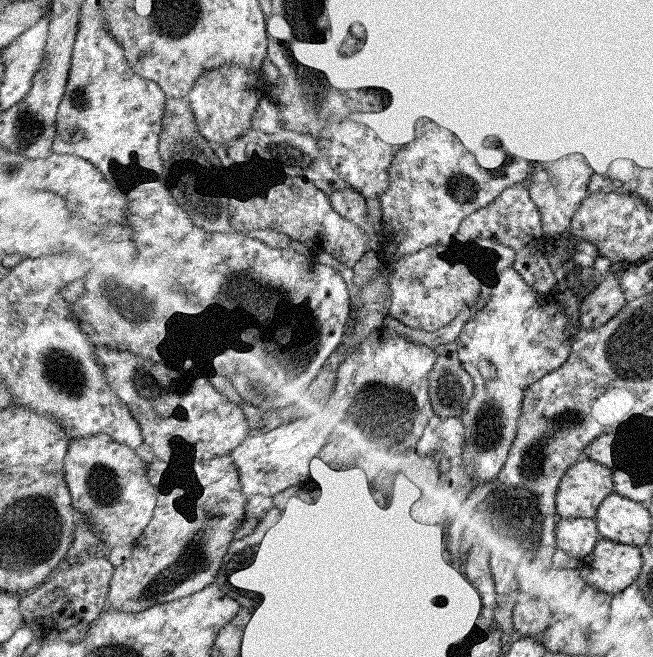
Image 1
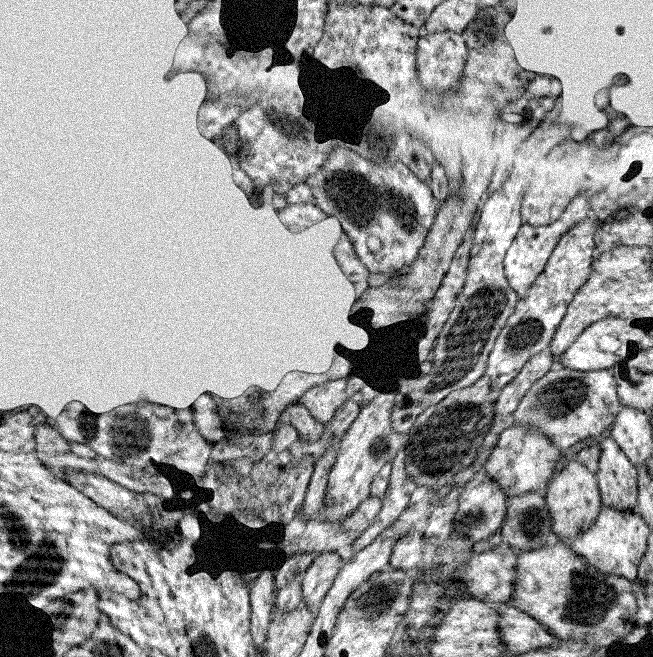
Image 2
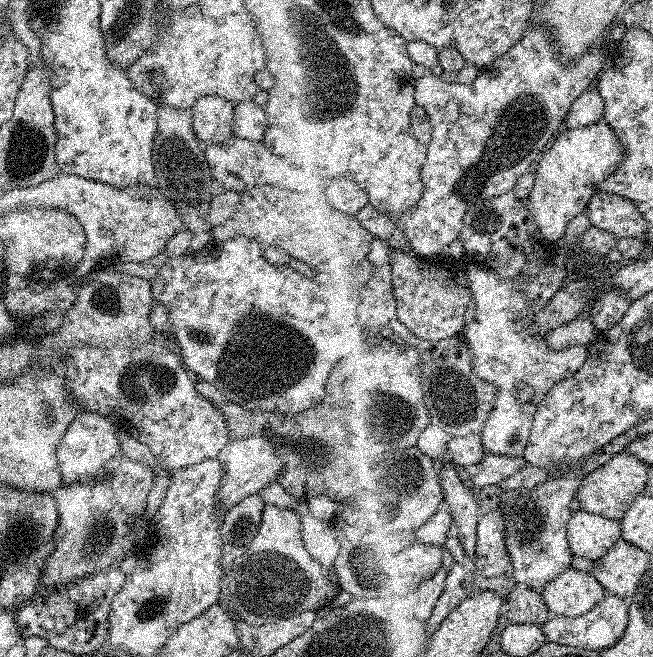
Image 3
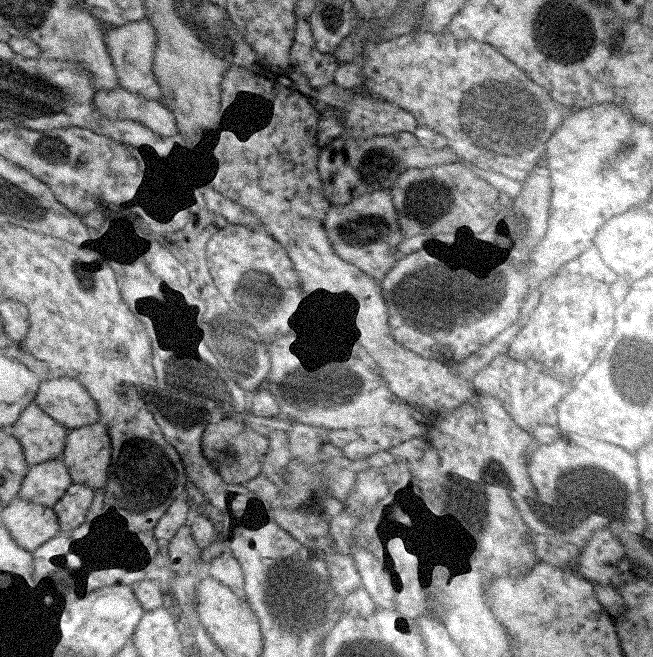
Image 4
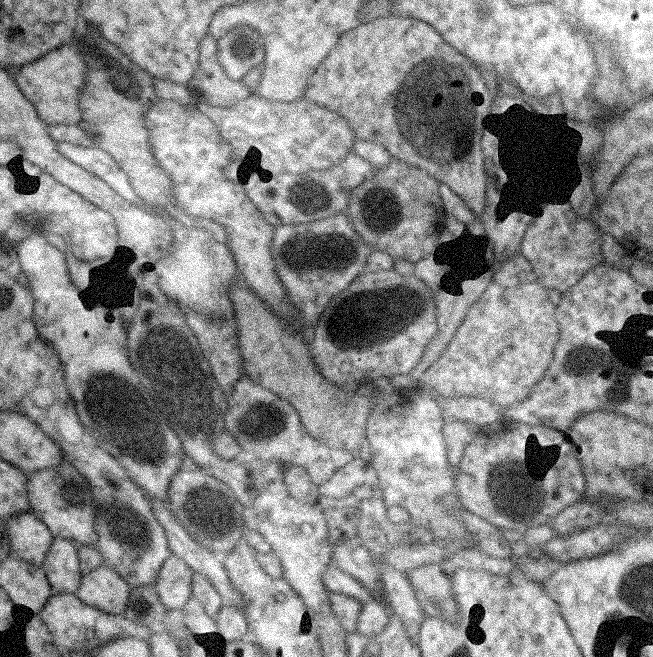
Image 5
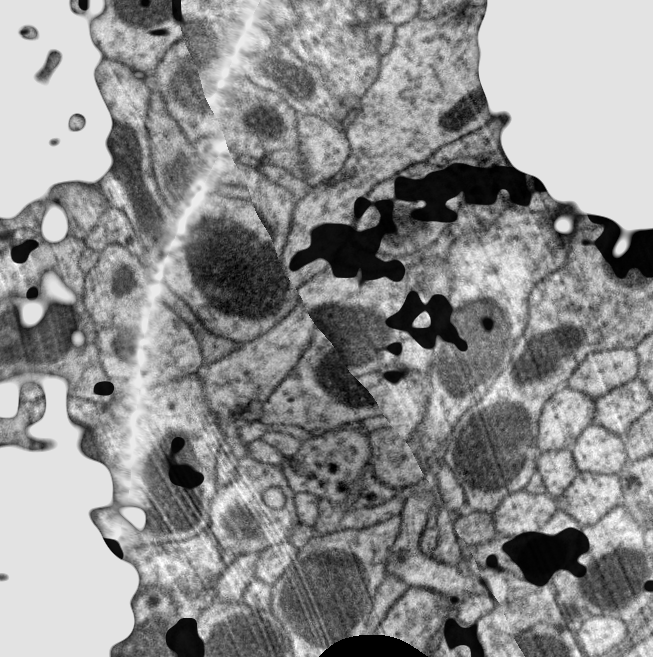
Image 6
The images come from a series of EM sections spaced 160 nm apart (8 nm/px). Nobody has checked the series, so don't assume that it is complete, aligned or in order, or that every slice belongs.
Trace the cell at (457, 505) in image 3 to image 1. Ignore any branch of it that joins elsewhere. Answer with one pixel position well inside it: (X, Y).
(478, 567)

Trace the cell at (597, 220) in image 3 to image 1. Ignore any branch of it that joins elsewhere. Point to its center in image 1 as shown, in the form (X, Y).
(626, 230)

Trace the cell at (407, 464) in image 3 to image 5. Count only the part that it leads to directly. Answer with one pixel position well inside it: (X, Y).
(203, 508)

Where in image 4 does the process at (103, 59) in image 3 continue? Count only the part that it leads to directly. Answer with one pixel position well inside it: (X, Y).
(447, 301)

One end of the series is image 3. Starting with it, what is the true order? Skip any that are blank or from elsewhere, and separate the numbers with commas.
3, 1, 6, 4, 5, 2

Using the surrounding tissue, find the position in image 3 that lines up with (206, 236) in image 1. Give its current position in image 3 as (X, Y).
(203, 253)

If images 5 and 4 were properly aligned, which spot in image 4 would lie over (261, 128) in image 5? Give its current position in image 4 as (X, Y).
(333, 106)

